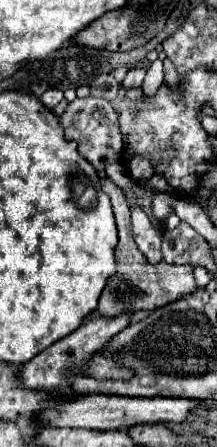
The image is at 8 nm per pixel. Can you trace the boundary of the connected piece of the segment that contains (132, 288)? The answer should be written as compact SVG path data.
M102 179L102 191L112 201L120 241L116 247L116 275L108 281L106 289L102 291L96 313L114 317L124 311L140 311L140 309L154 311L162 305L168 305L168 301L176 301L176 297L182 297L192 289L196 289L196 281L190 265L170 265L166 261L160 261L158 265L148 265L148 261L144 261L144 255L136 249L136 243L132 241L132 221L130 221L128 203L124 201L124 191L118 185L114 185L110 179Z

